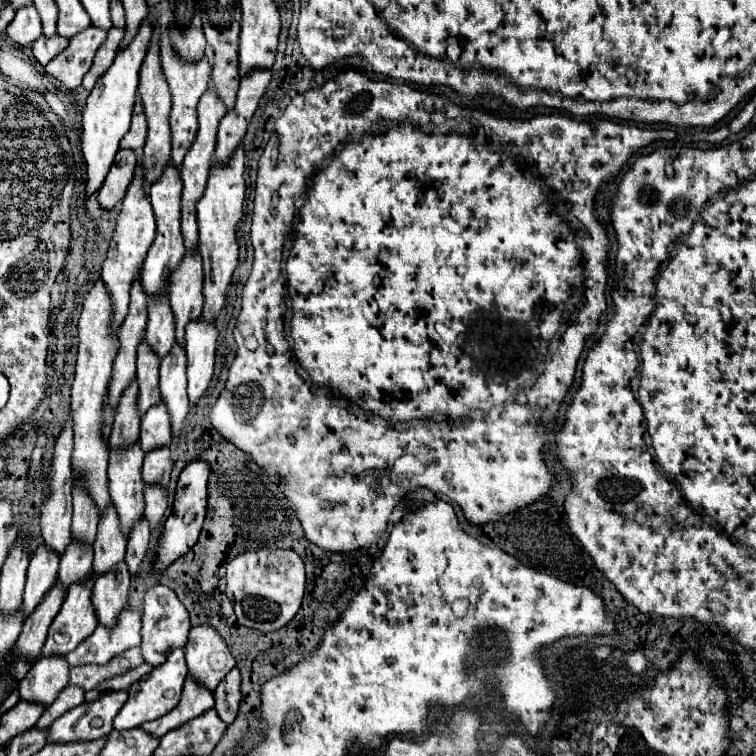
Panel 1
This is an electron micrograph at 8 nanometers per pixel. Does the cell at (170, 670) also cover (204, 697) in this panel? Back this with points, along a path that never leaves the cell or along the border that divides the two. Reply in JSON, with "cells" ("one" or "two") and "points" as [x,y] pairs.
{"cells":"two","points":[[140,728],[142,724],[157,720],[159,717],[164,717],[171,709],[177,706],[186,678],[189,677]]}

